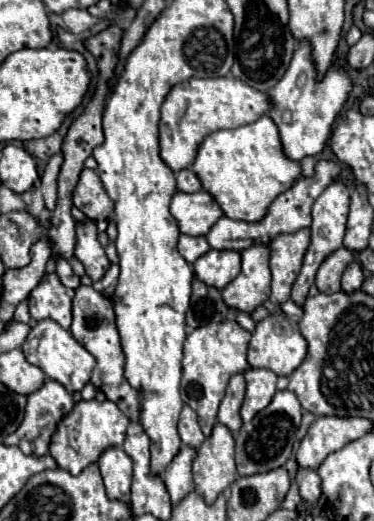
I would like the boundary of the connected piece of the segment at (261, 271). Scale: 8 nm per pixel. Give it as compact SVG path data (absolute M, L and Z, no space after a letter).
M253 245L241 251L241 273L221 291L221 297L227 307L241 313L253 313L269 299L269 293L269 249L267 245Z

